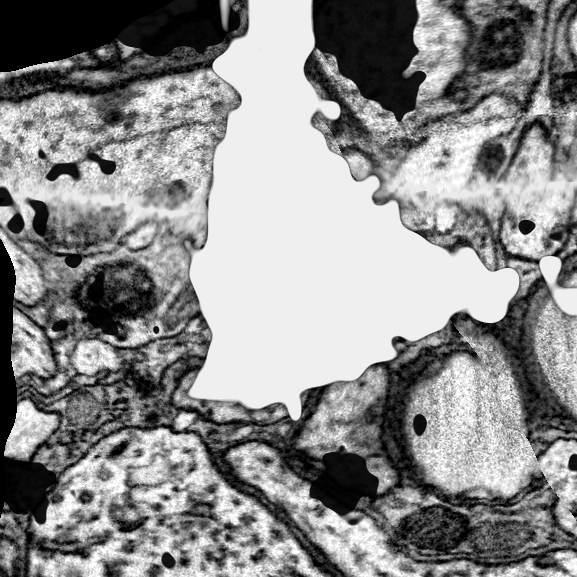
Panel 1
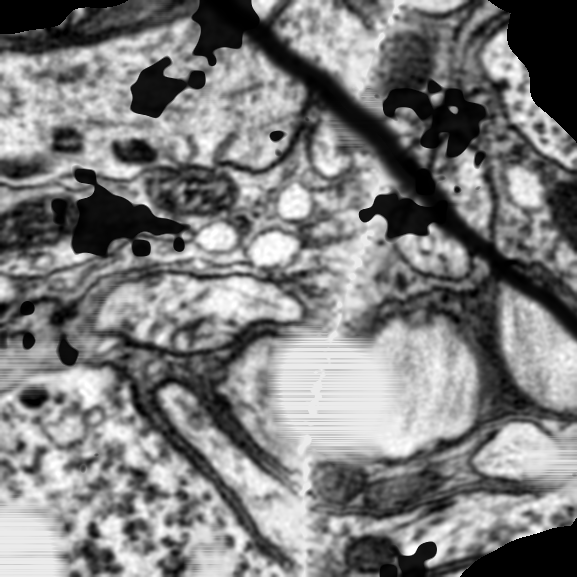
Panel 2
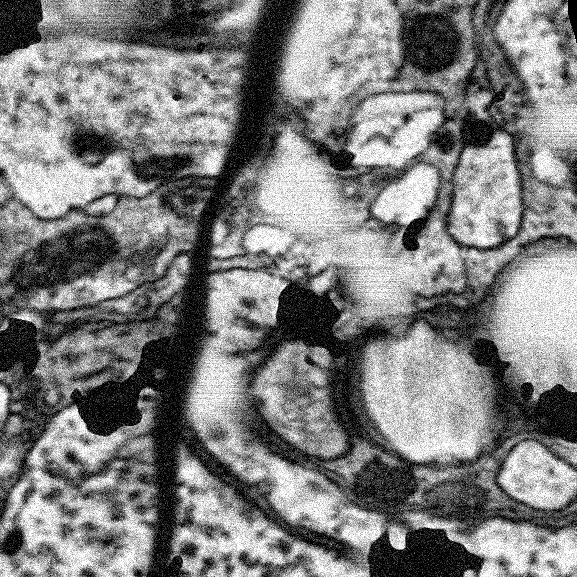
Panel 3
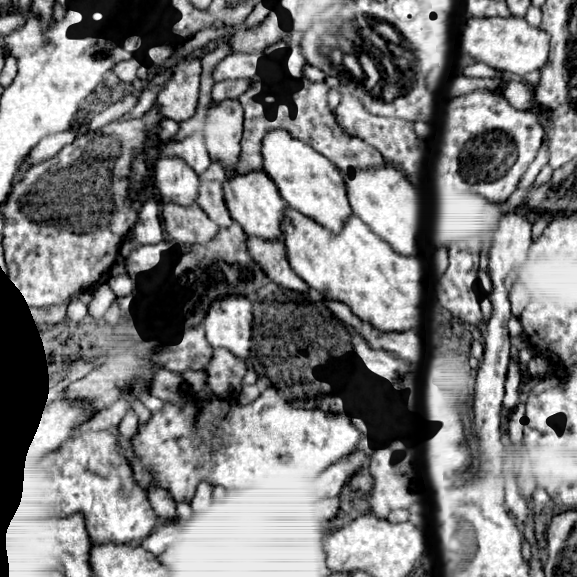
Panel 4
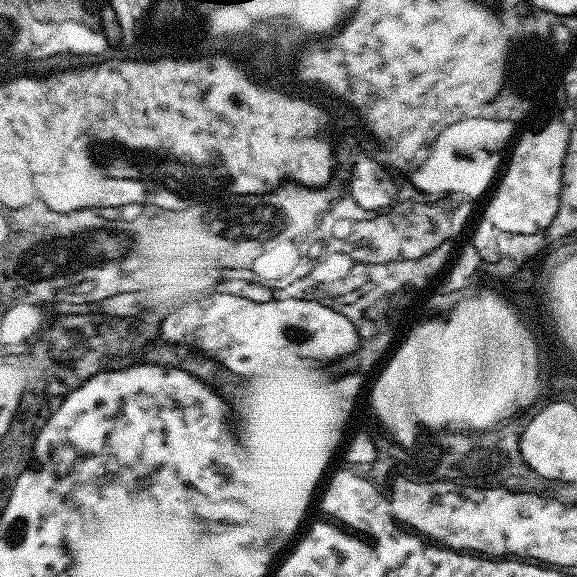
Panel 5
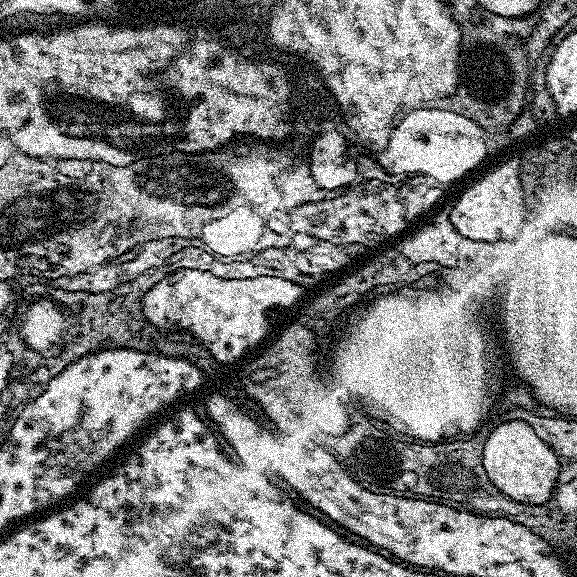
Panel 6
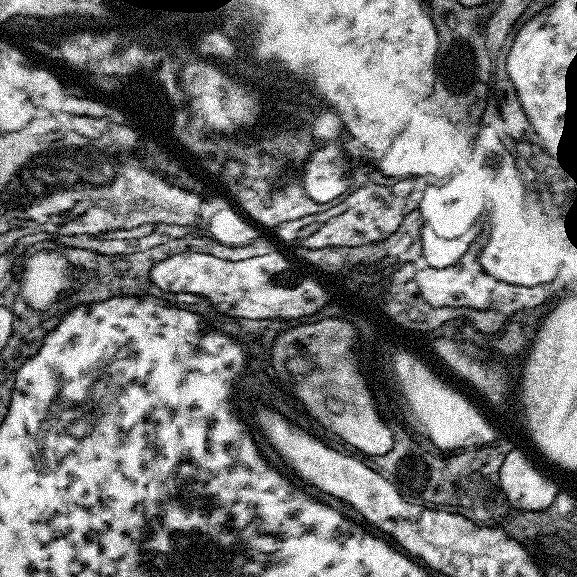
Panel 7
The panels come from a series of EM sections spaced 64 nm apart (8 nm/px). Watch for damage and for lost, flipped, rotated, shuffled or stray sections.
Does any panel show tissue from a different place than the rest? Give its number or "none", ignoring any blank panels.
4

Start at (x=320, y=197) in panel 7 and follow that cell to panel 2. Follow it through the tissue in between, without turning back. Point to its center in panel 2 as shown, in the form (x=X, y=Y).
(x=328, y=154)

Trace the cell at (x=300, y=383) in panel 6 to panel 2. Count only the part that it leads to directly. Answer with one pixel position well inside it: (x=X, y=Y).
(x=263, y=400)

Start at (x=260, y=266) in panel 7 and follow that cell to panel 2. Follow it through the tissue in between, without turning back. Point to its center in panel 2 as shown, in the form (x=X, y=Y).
(x=156, y=308)

